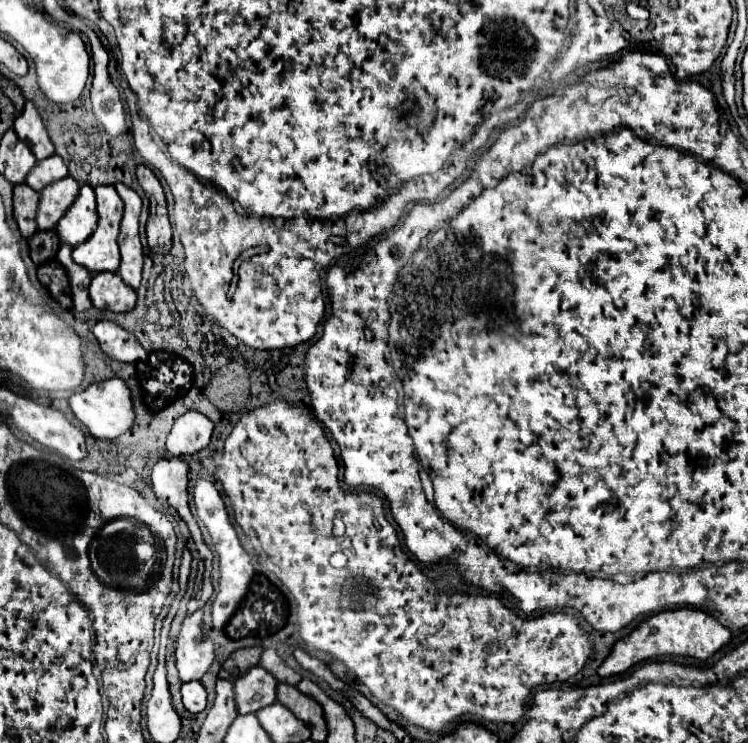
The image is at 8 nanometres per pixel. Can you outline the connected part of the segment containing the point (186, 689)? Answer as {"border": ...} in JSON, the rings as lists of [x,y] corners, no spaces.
{"border":[[[199,681],[183,683],[181,695],[183,695],[185,709],[191,711],[191,713],[201,713],[205,709],[205,705],[207,705],[207,693],[205,693],[205,689],[203,689],[203,685]]]}

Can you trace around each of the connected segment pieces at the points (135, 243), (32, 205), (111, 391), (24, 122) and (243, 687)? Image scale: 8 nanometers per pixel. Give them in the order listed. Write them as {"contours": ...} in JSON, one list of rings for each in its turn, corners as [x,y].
{"contours":[[[[117,183],[115,189],[125,203],[125,213],[119,233],[119,247],[121,247],[119,275],[129,287],[137,289],[141,283],[141,269],[143,269],[143,245],[139,239],[141,197],[123,183]]],[[[25,183],[15,185],[15,189],[13,189],[13,217],[15,217],[19,231],[25,239],[37,231],[37,225],[35,225],[37,203],[39,203],[37,191],[33,191]]],[[[107,379],[107,381],[91,383],[81,393],[75,393],[69,397],[69,407],[71,407],[73,415],[89,429],[89,433],[95,439],[119,437],[133,425],[133,417],[135,417],[133,405],[131,405],[131,393],[121,379]]],[[[31,101],[25,103],[25,109],[15,119],[13,129],[19,135],[19,139],[29,145],[29,149],[33,151],[37,161],[47,159],[47,157],[51,157],[55,153],[55,147],[53,147],[53,143],[49,139],[49,133],[45,129],[43,121],[41,121],[41,115],[37,113],[37,109],[35,109],[35,105]]],[[[251,667],[243,677],[239,677],[233,685],[235,703],[241,715],[255,713],[275,701],[277,681],[263,667]]]]}

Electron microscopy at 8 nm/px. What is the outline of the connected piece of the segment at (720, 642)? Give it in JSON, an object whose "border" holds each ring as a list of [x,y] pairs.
{"border":[[[675,609],[675,611],[661,611],[649,619],[645,619],[631,635],[617,641],[611,655],[599,667],[601,677],[621,675],[629,671],[633,665],[663,657],[663,655],[679,655],[679,657],[693,657],[699,661],[707,661],[713,657],[721,647],[731,641],[731,631],[723,627],[715,617],[699,611],[699,609]]]}

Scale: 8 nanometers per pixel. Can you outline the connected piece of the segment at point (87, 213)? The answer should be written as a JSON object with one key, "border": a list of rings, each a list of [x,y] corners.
{"border":[[[83,185],[79,197],[69,207],[69,211],[57,223],[57,235],[63,243],[77,247],[85,243],[97,225],[97,209],[95,209],[95,191],[89,185]]]}

